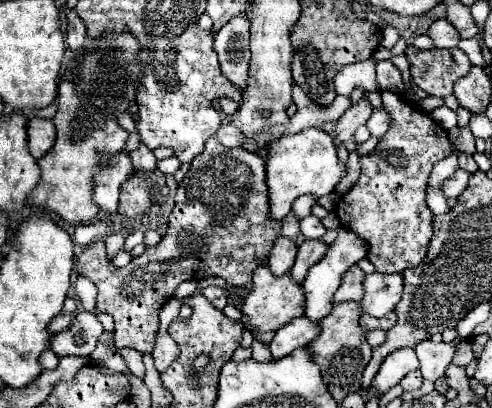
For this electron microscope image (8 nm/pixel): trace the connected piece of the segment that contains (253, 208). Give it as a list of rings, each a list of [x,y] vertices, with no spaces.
[[[210,138],[204,146],[204,152],[190,162],[190,170],[184,180],[178,184],[178,192],[174,198],[176,206],[170,214],[168,230],[162,236],[158,246],[148,248],[142,256],[132,258],[132,262],[124,268],[114,268],[106,258],[105,241],[90,244],[82,250],[82,258],[76,258],[76,270],[80,276],[92,280],[96,284],[98,295],[96,308],[98,312],[106,312],[114,318],[114,344],[117,348],[134,348],[142,353],[151,353],[158,330],[158,310],[170,298],[174,298],[176,288],[186,280],[202,280],[204,276],[224,278],[230,286],[252,288],[252,272],[256,266],[268,262],[268,252],[272,250],[274,240],[280,236],[280,220],[272,220],[270,216],[270,200],[268,200],[268,184],[266,184],[266,162],[244,150],[244,148],[226,148]]]

